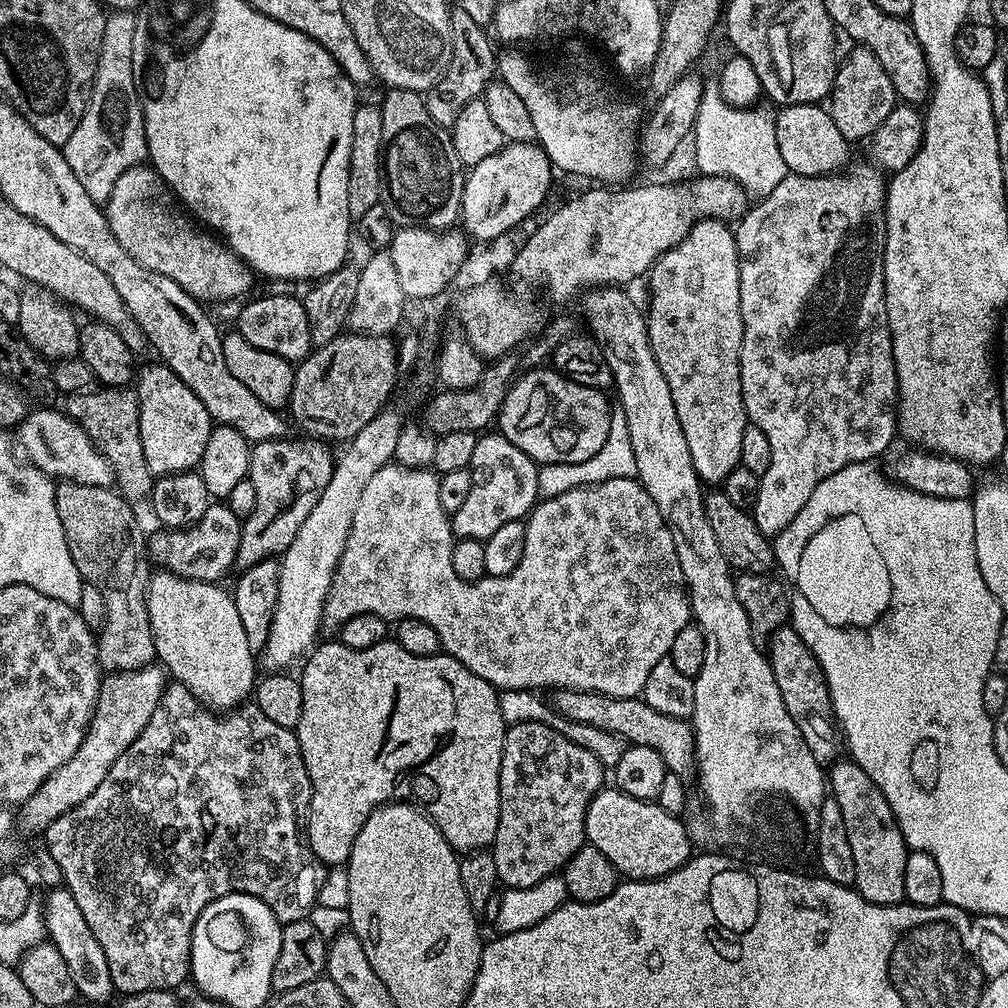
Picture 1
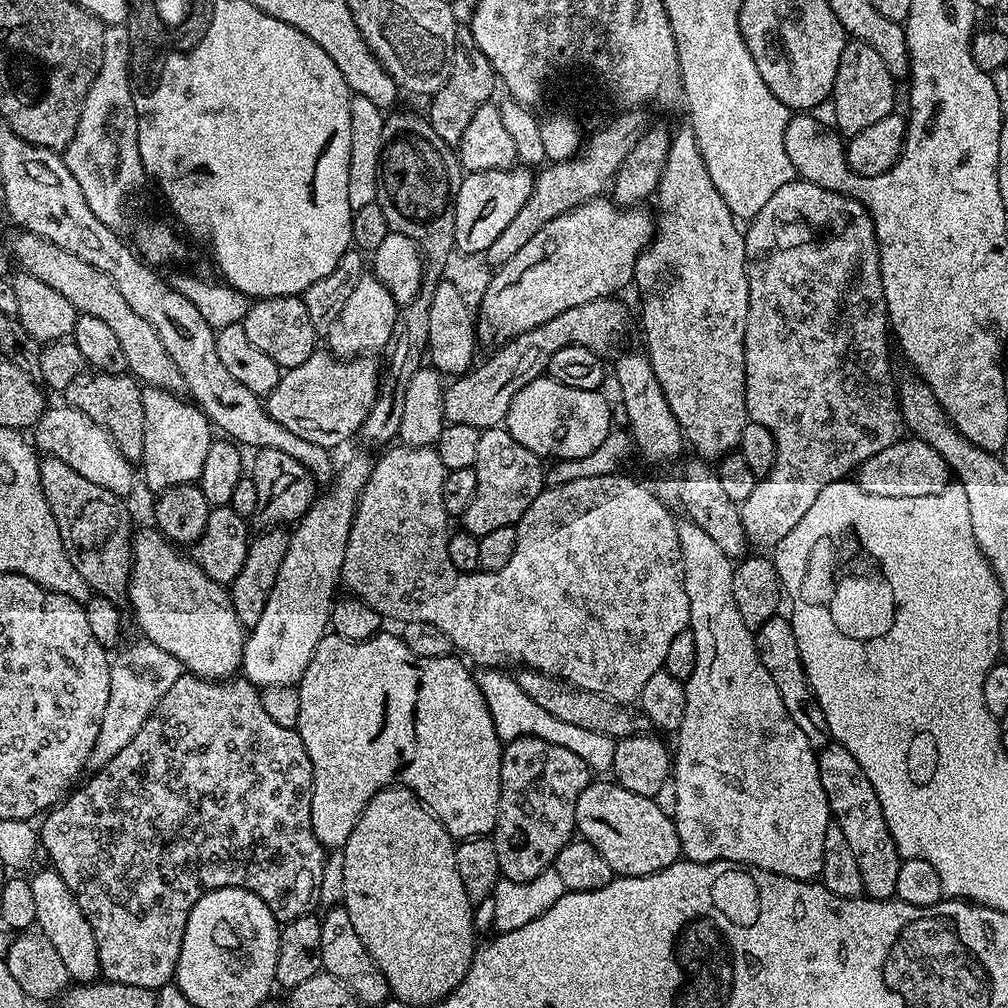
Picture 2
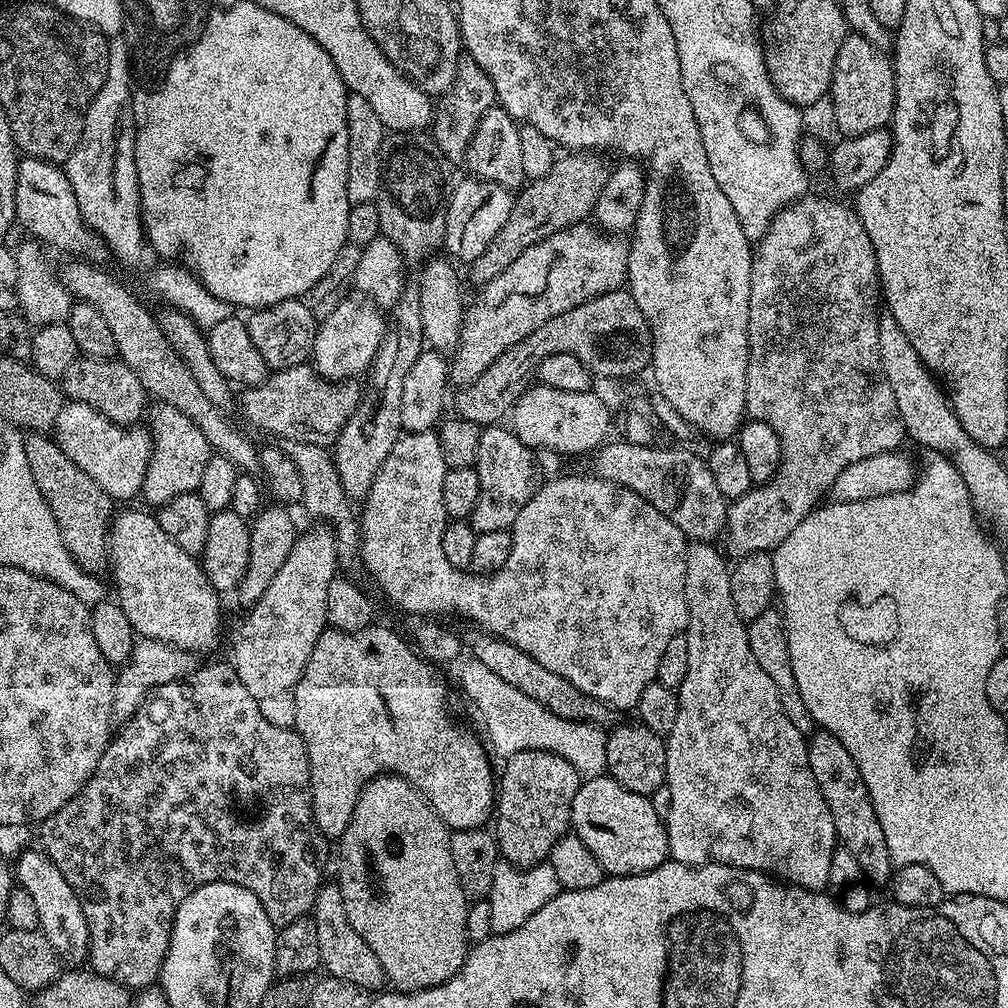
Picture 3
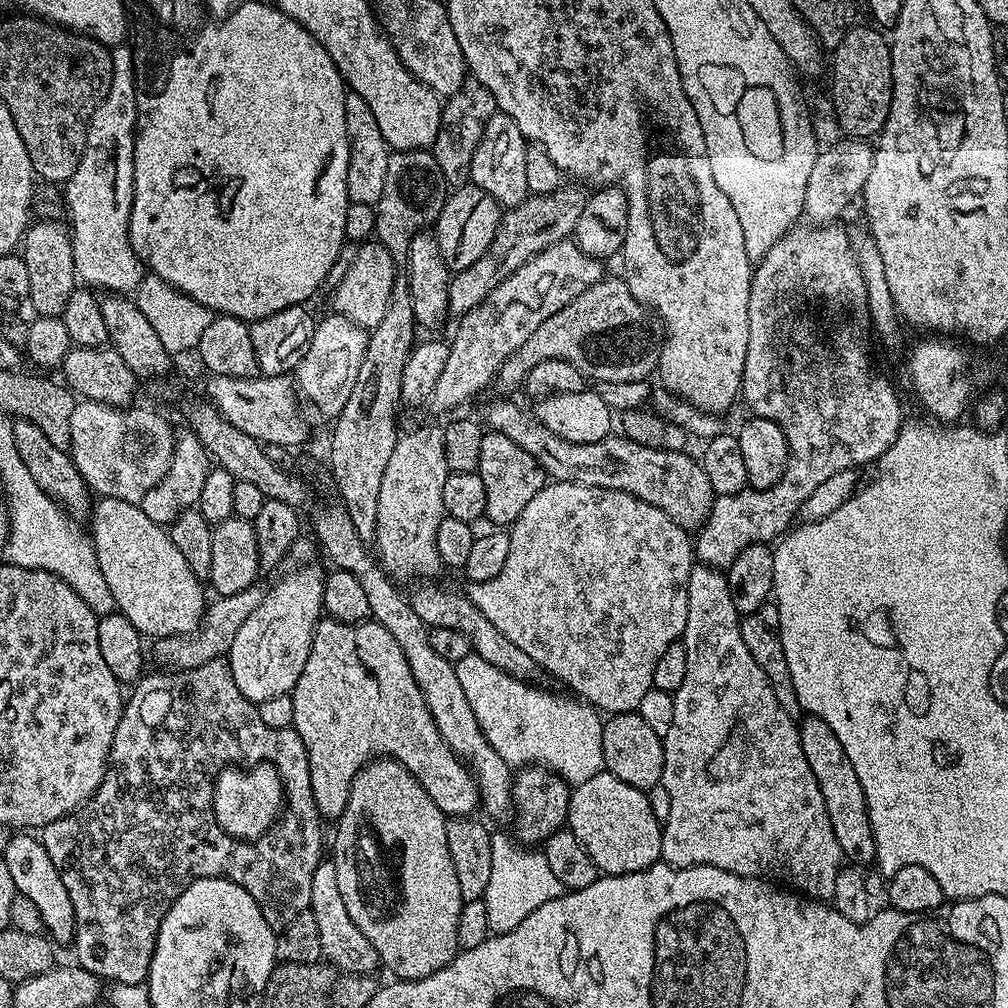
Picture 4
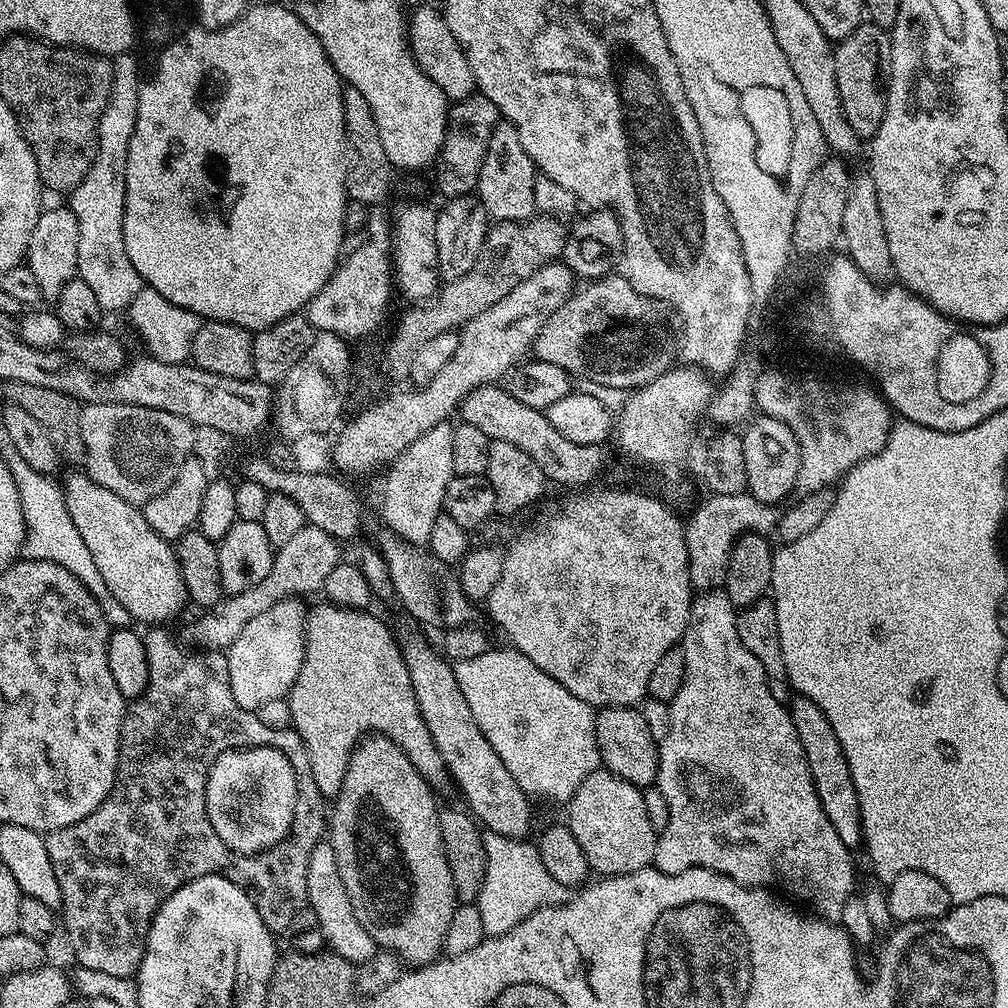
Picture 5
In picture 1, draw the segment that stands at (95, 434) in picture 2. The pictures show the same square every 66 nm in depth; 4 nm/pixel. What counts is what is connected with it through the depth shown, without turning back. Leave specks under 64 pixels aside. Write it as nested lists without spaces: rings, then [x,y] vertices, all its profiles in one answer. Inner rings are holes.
[[[52,406],[37,408],[40,409],[37,412],[36,409],[29,411],[18,425],[18,448],[28,463],[60,482],[69,480],[86,486],[112,488],[114,477],[110,462],[106,462],[104,455],[96,449],[95,442],[88,437],[86,430],[82,430],[77,420],[72,419],[67,411],[55,412]]]

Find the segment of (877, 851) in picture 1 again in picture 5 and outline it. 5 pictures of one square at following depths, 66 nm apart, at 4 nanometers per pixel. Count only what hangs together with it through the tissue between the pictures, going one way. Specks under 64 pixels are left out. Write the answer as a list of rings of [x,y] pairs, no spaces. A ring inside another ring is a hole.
[[[793,695],[790,711],[794,730],[798,730],[798,742],[802,742],[802,750],[810,766],[810,778],[814,782],[818,802],[822,802],[822,810],[826,810],[826,818],[830,818],[830,826],[834,826],[834,832],[842,838],[844,845],[849,850],[859,849],[865,838],[864,823],[858,806],[858,794],[854,790],[854,778],[850,778],[850,766],[846,762],[846,754],[842,754],[842,742],[838,742],[838,734],[834,732],[834,726],[830,726],[830,718],[822,714],[810,698]]]

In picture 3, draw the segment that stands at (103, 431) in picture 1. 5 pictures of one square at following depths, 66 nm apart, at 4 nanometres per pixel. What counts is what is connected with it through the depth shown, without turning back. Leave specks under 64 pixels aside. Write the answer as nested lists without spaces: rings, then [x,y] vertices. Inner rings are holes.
[[[77,358],[63,376],[62,391],[69,401],[77,400],[98,410],[115,424],[136,426],[145,415],[146,393],[142,382],[138,382],[134,370],[130,370],[130,366],[126,366],[119,358],[115,360]]]

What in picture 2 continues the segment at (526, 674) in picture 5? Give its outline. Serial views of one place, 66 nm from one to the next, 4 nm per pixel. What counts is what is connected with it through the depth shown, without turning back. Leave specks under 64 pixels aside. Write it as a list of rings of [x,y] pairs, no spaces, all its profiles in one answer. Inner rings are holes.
[[[480,670],[475,673],[476,684],[482,690],[482,698],[486,698],[486,706],[490,710],[490,716],[494,718],[494,728],[499,734],[501,741],[516,740],[520,736],[537,736],[546,742],[554,742],[554,746],[566,746],[566,750],[574,750],[582,762],[588,764],[593,773],[605,772],[611,769],[614,762],[615,740],[611,740],[606,734],[598,734],[594,730],[581,730],[559,718],[554,714],[546,714],[542,706],[536,705],[516,685],[511,675],[503,676],[500,670]]]

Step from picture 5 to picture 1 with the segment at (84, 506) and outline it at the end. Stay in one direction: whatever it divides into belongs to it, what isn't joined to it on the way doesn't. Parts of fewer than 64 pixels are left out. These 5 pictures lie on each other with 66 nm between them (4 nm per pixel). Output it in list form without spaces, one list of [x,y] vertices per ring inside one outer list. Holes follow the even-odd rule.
[[[156,570],[149,575],[147,580],[146,606],[150,614],[150,630],[154,638],[154,646],[156,647],[156,660],[166,669],[167,675],[171,677],[175,683],[186,686],[186,690],[190,690],[192,696],[197,696],[200,703],[213,710],[235,710],[245,703],[253,695],[254,685],[258,679],[258,671],[256,672],[256,664],[252,661],[254,651],[247,642],[247,636],[242,628],[242,621],[238,618],[237,607],[234,606],[234,598],[232,592],[226,587],[219,588],[221,585],[216,582],[207,580],[187,580],[184,576],[176,576],[175,573],[167,570]]]

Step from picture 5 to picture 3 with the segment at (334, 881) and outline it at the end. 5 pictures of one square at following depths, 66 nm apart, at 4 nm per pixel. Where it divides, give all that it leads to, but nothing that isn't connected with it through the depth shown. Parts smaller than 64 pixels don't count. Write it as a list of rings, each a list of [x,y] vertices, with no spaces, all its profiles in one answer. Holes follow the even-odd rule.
[[[321,883],[320,893],[312,904],[310,913],[315,928],[318,930],[318,954],[323,971],[329,976],[337,976],[346,982],[354,982],[365,990],[380,990],[385,987],[382,962],[366,942],[362,942],[362,934],[350,926],[350,918],[346,918],[346,906],[342,902],[342,890],[339,883]]]

